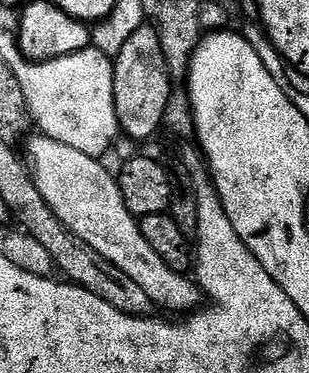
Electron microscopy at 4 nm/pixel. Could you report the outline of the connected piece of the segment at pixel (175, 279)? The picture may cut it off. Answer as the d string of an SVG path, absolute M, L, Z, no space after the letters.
M45 135L37 136L30 141L28 168L40 195L44 195L44 203L52 207L56 219L60 219L60 223L64 223L64 227L68 227L72 235L84 239L88 247L100 251L100 255L104 255L108 263L116 263L116 267L120 267L124 275L130 276L148 294L151 306L158 308L159 305L162 309L171 309L174 312L171 314L174 315L186 315L197 310L204 301L202 290L187 274L172 271L172 267L168 267L168 263L164 263L164 259L160 259L156 251L152 251L148 239L144 239L142 234L139 218L131 215L124 203L124 195L120 195L117 176L113 172L109 173L102 166L103 162L99 158L84 155L84 151L76 151L76 147L68 147L68 143L56 143L56 139Z

